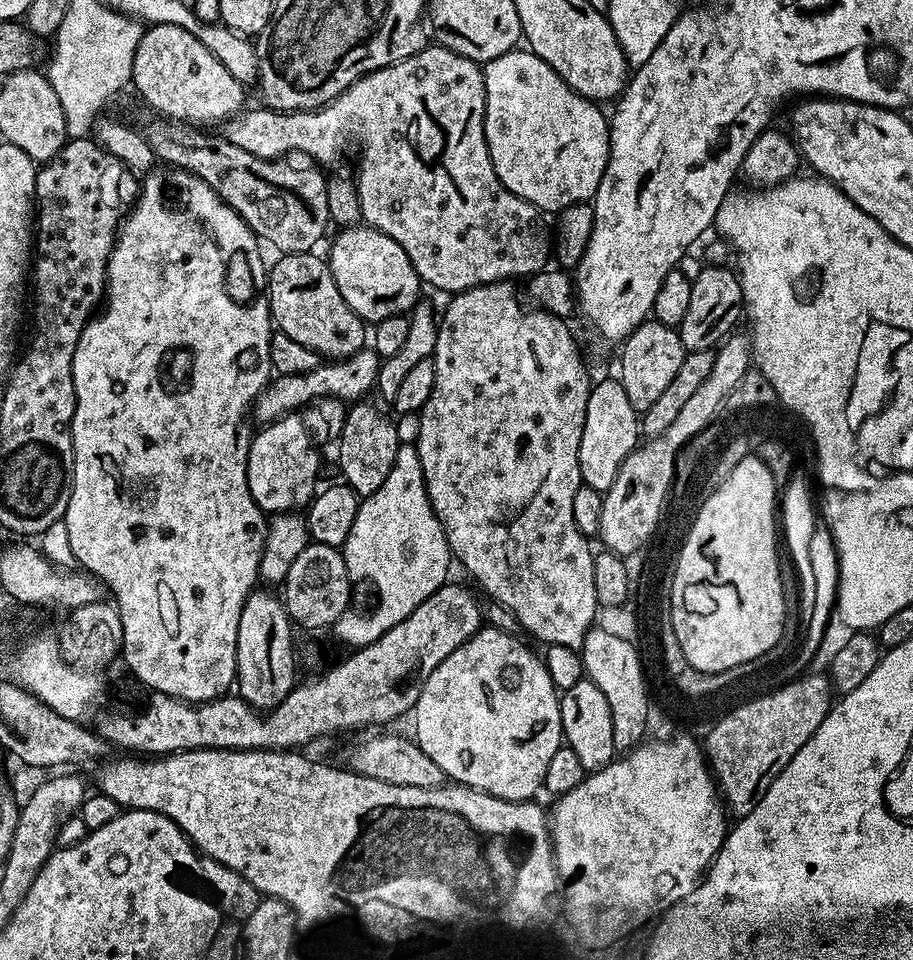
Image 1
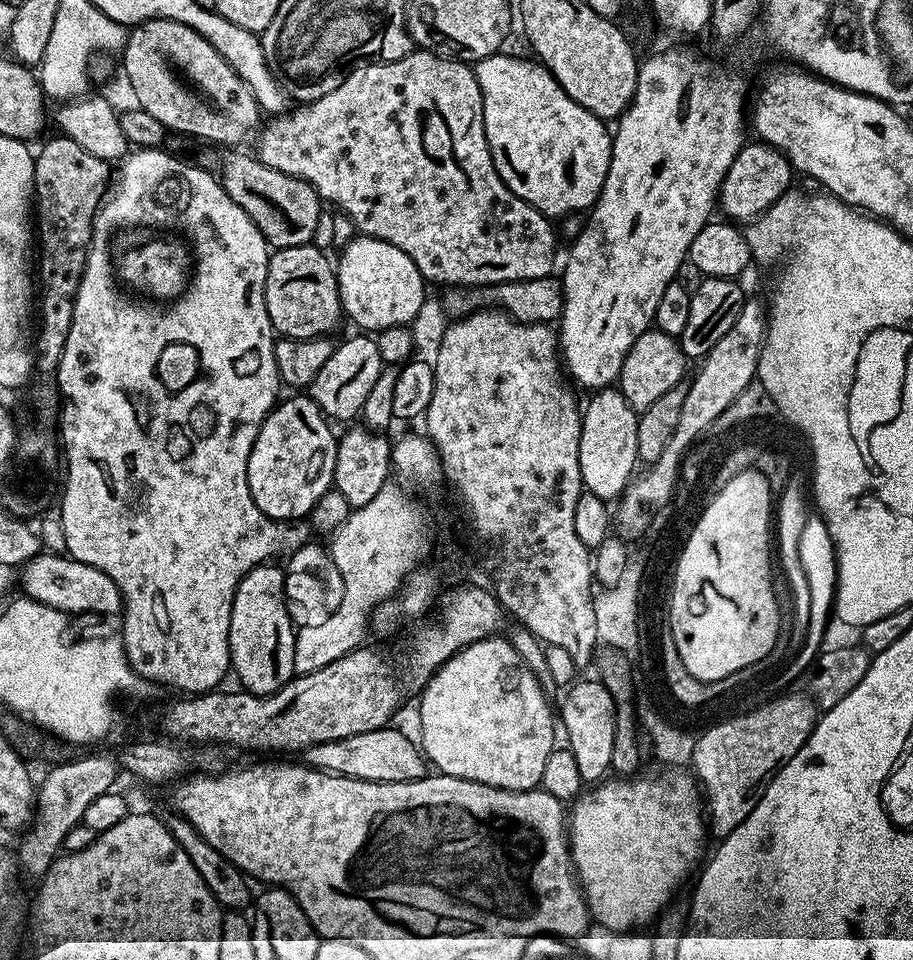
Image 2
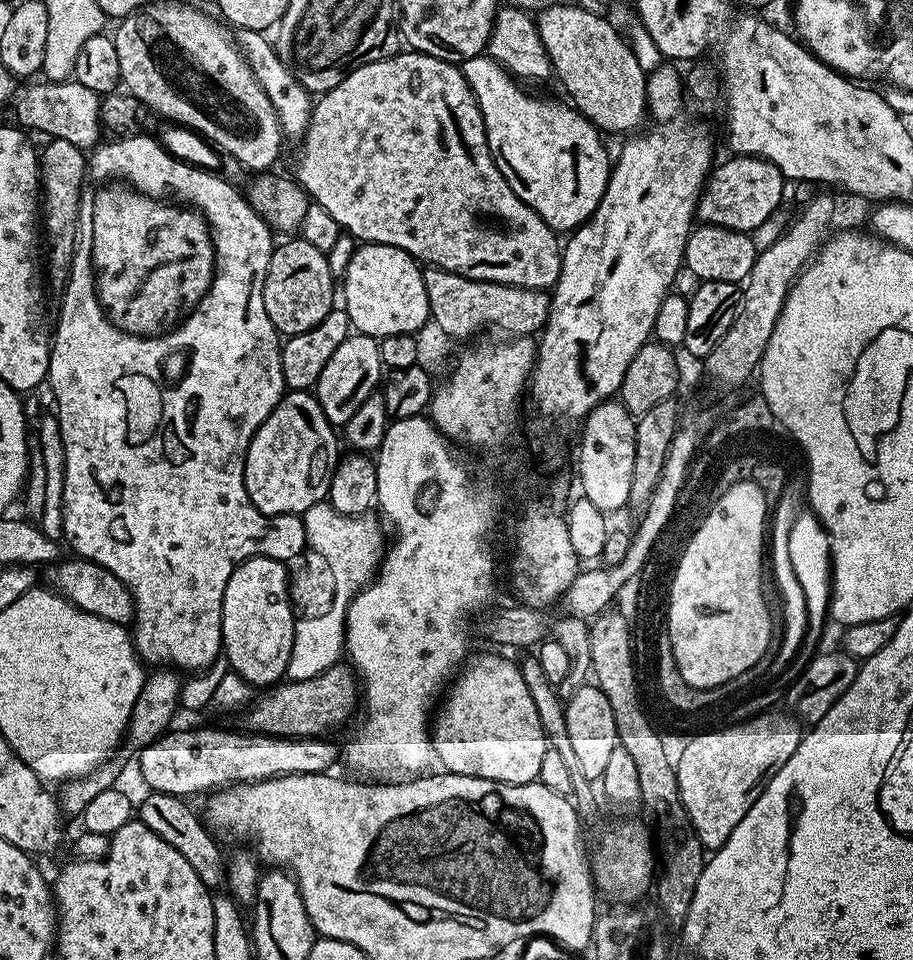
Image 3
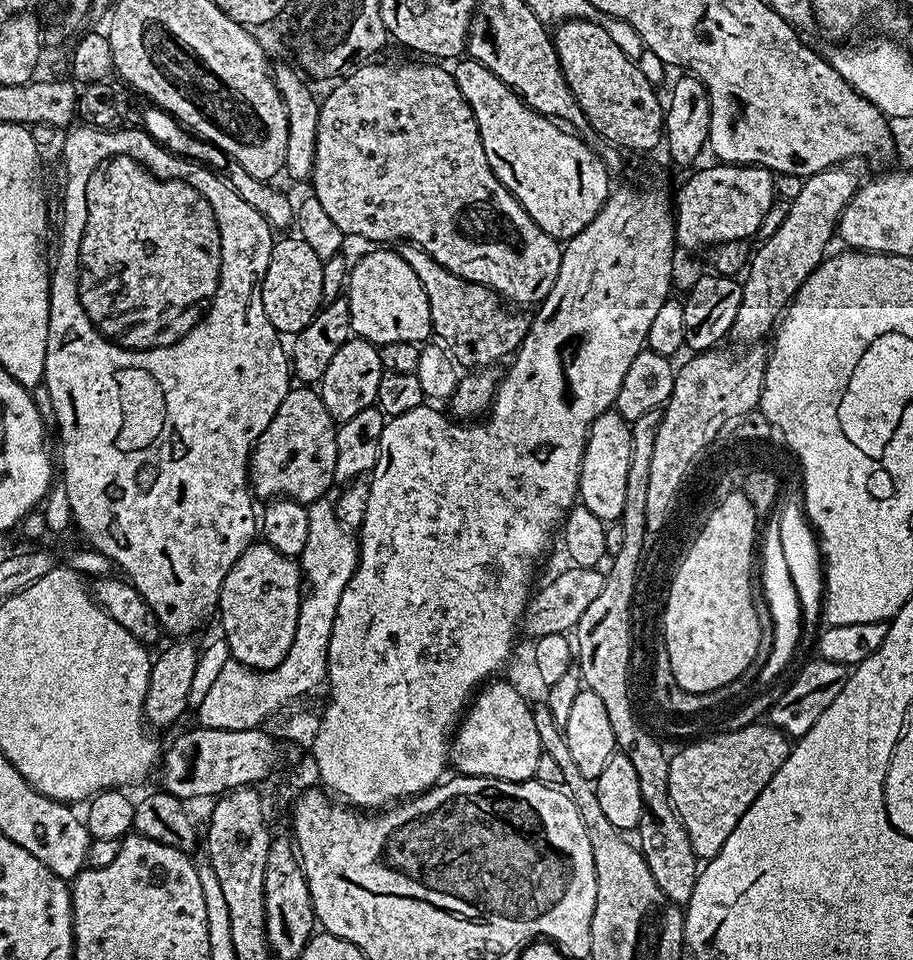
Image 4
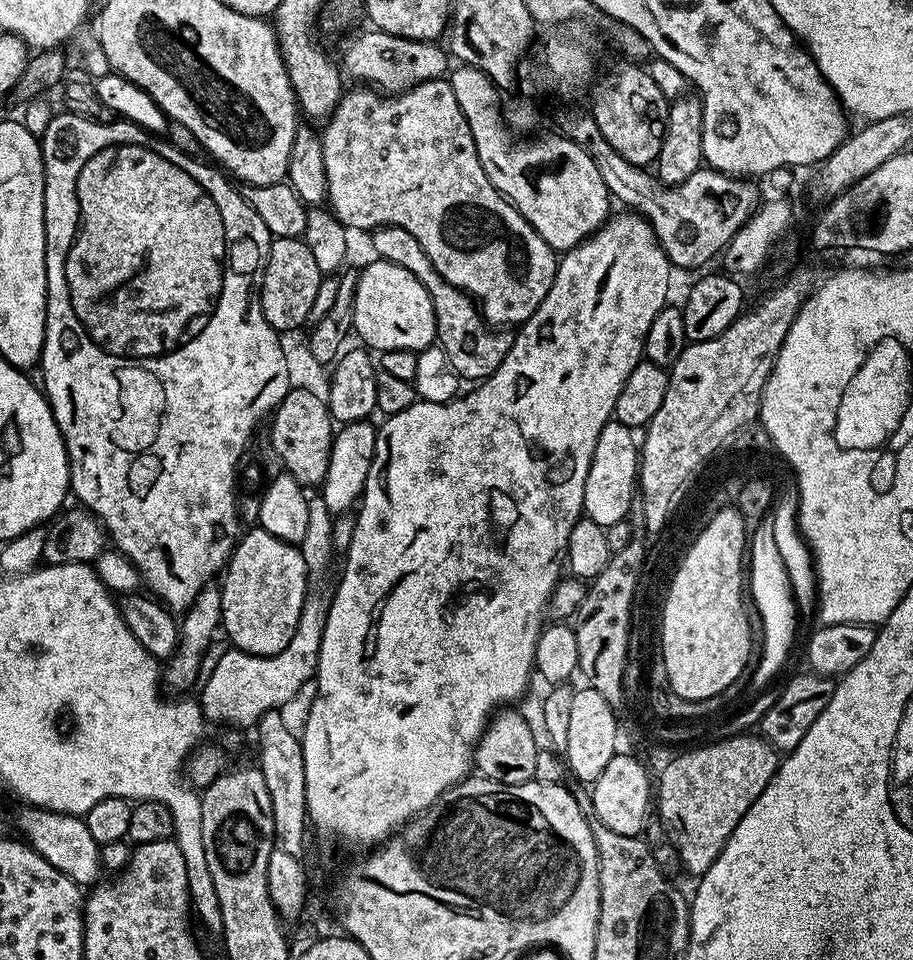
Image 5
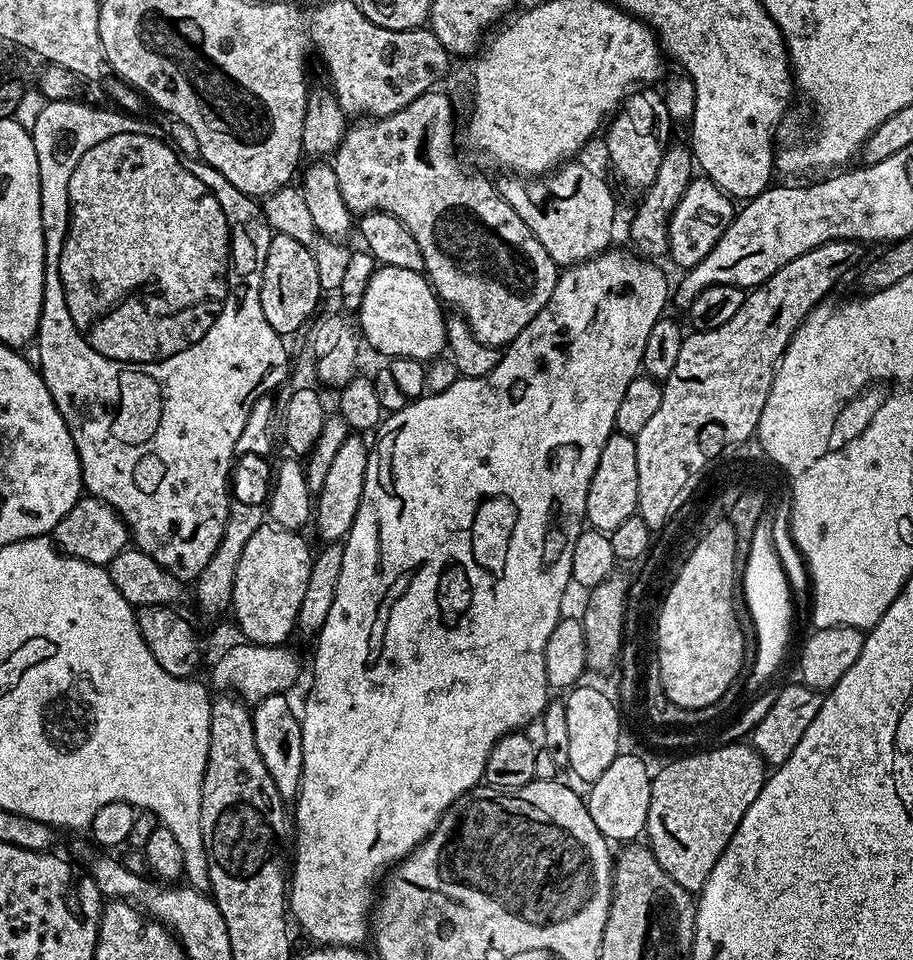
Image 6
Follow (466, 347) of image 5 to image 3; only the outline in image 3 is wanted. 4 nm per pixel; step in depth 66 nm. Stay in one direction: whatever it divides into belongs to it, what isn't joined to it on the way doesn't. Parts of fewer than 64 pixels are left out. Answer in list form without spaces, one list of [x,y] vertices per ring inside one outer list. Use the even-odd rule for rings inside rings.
[[[431,266],[423,269],[428,314],[453,341],[471,341],[480,328],[501,328],[512,338],[532,338],[543,329],[552,305],[552,297],[543,288],[523,288],[489,280],[471,280]]]

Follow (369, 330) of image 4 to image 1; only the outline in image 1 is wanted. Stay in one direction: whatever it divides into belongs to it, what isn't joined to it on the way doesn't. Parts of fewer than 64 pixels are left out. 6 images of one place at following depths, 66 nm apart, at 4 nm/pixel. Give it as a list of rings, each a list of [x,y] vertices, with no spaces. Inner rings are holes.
[[[357,226],[337,233],[326,259],[342,298],[346,298],[346,306],[365,322],[411,313],[421,299],[422,281],[410,258],[406,258],[406,250],[377,228]]]

